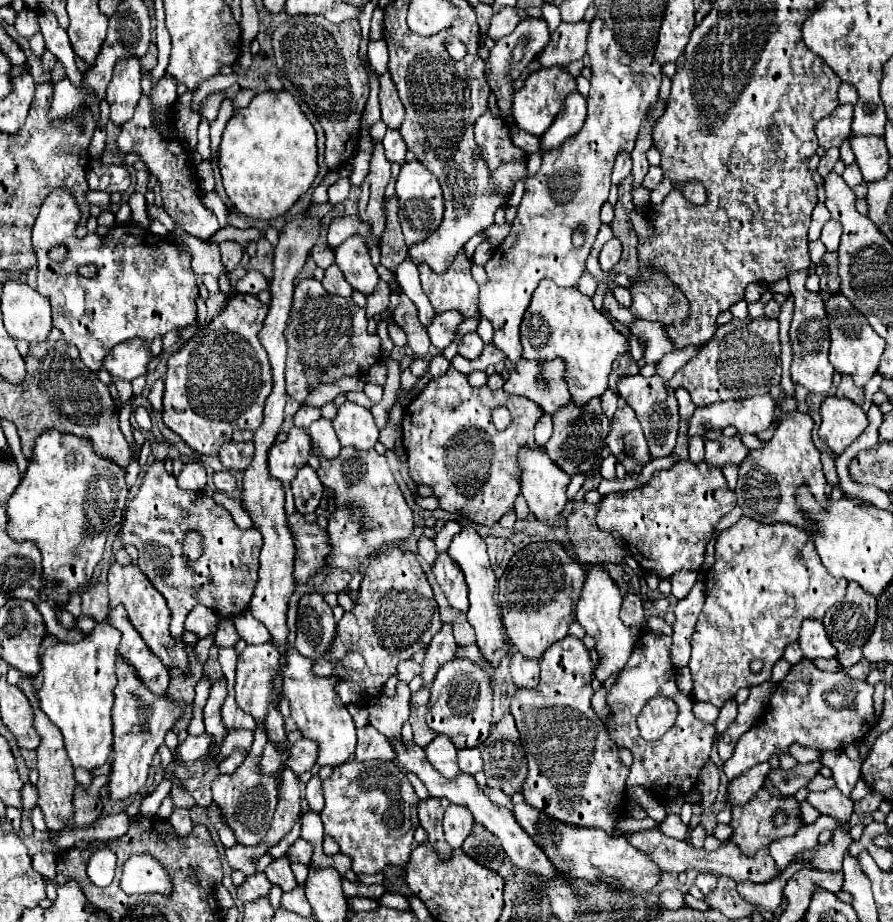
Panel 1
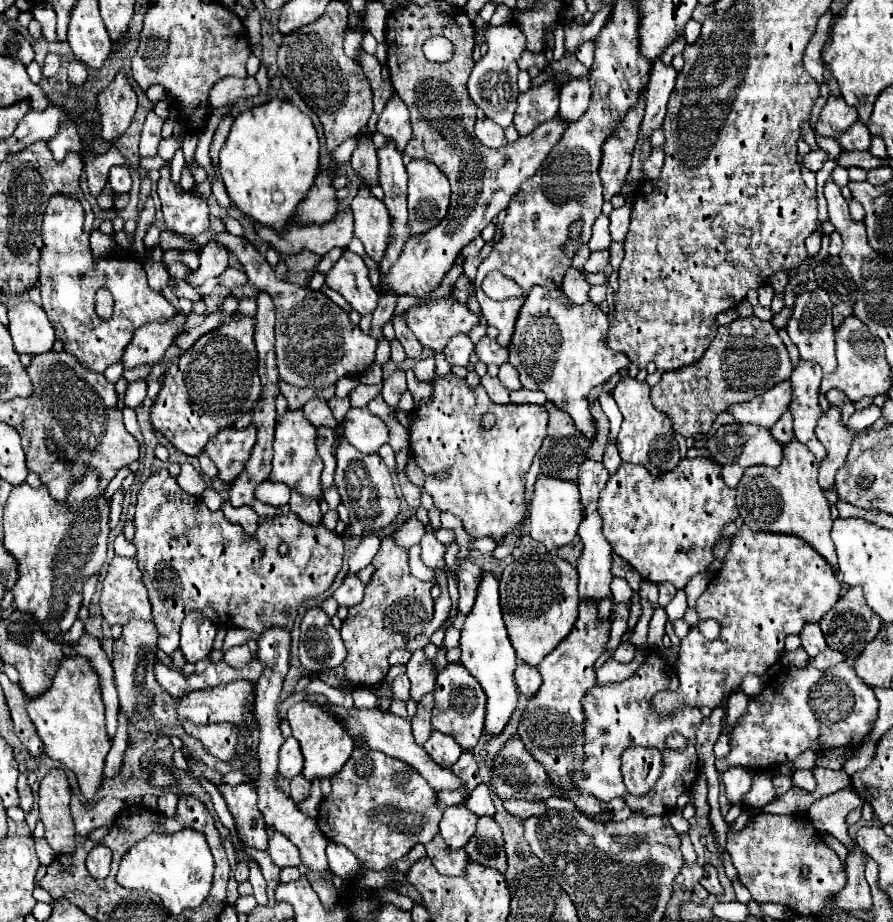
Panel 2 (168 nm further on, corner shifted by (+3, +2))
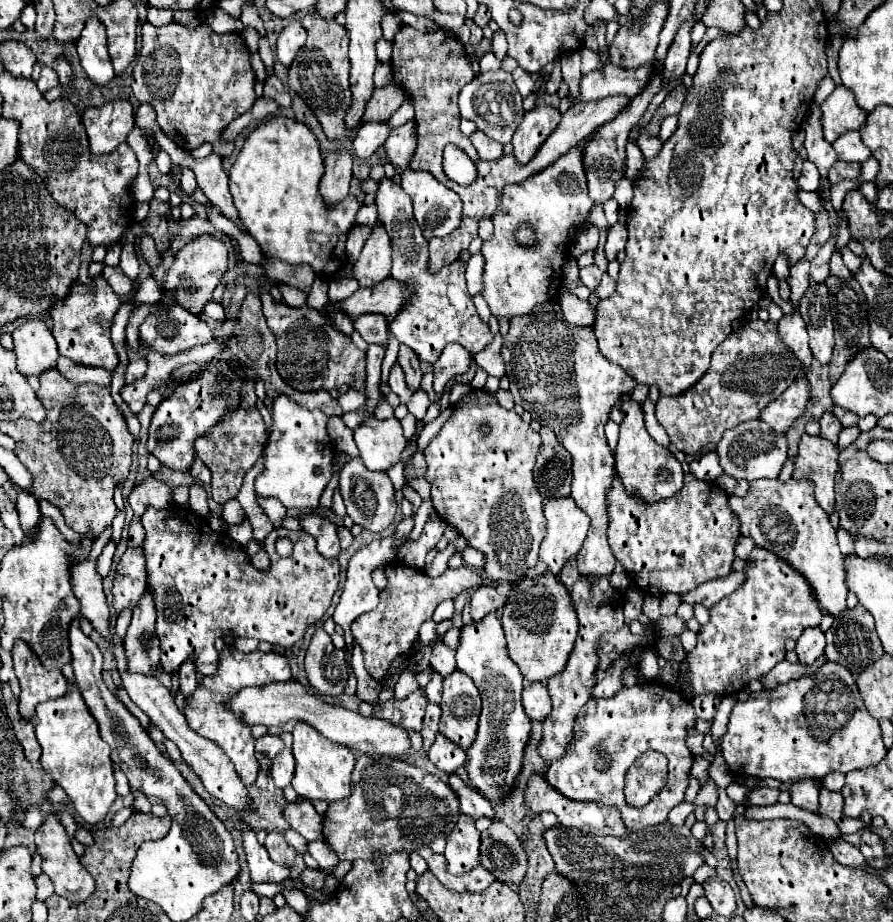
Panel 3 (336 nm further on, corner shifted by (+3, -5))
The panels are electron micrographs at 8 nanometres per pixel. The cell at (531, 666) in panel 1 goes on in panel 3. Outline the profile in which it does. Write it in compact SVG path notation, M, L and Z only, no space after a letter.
M527 683L523 689L523 707L531 721L543 721L551 713L551 699L543 683Z

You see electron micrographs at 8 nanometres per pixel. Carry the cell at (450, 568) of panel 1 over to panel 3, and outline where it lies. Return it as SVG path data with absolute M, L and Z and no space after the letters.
M483 585L483 587L475 589L471 595L471 603L469 603L471 617L473 617L473 621L481 621L485 615L499 611L505 603L507 603L507 597L499 595L493 585Z

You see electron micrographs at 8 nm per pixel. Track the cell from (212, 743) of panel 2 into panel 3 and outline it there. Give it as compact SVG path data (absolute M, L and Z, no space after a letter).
M225 645L225 649L219 653L217 667L219 669L215 671L215 675L203 677L199 681L195 693L191 695L191 699L185 701L185 719L195 733L213 741L227 753L227 757L235 765L237 775L249 787L255 783L255 777L259 771L259 763L255 759L255 739L251 733L251 725L243 723L237 715L233 715L229 711L227 703L231 697L235 697L245 687L265 687L265 685L277 683L277 681L291 681L291 669L289 669L287 657L283 657L279 653L273 653L273 651L263 653L259 649L251 651L251 653L243 653L233 645Z

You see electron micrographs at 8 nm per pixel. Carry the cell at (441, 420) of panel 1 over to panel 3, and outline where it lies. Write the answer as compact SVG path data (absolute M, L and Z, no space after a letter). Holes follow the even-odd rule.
M471 391L469 395L465 395L453 409L453 415L451 419L441 427L441 431L437 433L437 437L433 437L433 441L429 443L429 447L425 449L425 461L429 465L427 469L427 481L431 483L431 501L433 501L433 507L437 511L437 515L451 527L455 527L459 531L459 535L463 535L469 543L469 547L481 551L485 555L485 575L495 581L495 583L517 583L519 579L527 577L527 569L535 567L537 565L537 553L539 553L539 545L545 537L545 515L543 515L543 497L539 495L535 483L533 483L533 465L535 465L535 455L539 451L539 433L535 433L515 411L507 411L503 409L497 399L491 395L491 393L485 393L485 391ZM483 425L489 425L489 433L483 435L481 433L481 427Z

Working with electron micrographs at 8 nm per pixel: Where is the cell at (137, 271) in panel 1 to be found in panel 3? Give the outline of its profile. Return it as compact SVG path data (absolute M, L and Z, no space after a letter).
M101 275L95 277L91 285L73 285L67 299L61 299L51 309L53 337L59 345L59 353L83 365L103 367L107 371L113 371L119 365L119 357L111 343L109 327L119 305L121 305L119 297L113 293L109 283Z

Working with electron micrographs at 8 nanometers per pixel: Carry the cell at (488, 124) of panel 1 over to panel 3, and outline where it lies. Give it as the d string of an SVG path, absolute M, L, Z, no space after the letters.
M475 131L469 139L471 139L473 147L477 149L479 159L499 159L503 155L503 145L495 143L487 135L483 135L483 131Z

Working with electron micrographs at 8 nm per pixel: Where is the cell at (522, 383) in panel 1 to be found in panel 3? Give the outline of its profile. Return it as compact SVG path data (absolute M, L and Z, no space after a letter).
M497 333L493 343L489 343L483 351L473 355L473 361L477 363L477 367L481 367L483 371L487 371L487 375L493 375L497 379L501 379L505 375L505 365L503 365L500 353L502 345L502 336Z

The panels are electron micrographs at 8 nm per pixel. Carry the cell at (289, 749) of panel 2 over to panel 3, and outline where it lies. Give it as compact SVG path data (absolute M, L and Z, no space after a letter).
M283 749L281 753L277 753L277 757L273 759L273 765L271 765L271 777L273 777L275 785L279 789L287 787L293 779L293 771L295 771L295 757L291 755L289 749Z

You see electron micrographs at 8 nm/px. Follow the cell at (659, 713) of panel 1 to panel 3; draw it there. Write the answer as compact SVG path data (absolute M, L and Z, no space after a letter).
M755 547L749 555L749 565L745 567L747 581L729 597L721 599L717 605L709 609L711 619L705 627L699 631L699 643L697 647L687 655L689 661L689 677L679 679L681 687L685 683L691 685L693 693L719 693L719 695L731 695L747 687L749 681L761 679L769 669L773 669L779 661L785 659L785 639L799 639L803 629L807 627L819 627L823 611L813 601L813 591L809 583L805 583L803 575L791 569L791 565L783 563L773 553L767 553L759 547Z

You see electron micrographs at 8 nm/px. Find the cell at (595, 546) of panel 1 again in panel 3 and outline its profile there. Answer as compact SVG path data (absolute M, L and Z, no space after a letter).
M571 559L571 561L567 561L567 565L565 565L563 571L561 571L561 583L563 583L567 589L571 589L577 579L579 579L579 569L577 569L577 565L575 565L575 559Z

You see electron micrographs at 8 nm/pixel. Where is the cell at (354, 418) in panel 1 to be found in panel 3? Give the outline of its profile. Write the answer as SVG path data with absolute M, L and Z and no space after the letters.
M391 417L383 421L369 419L361 427L357 427L355 443L367 469L387 471L399 461L399 455L405 449L407 439L403 437L401 423L395 417Z

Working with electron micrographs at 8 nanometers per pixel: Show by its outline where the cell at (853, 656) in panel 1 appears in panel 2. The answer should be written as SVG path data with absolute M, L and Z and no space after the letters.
M825 648L817 658L813 658L815 668L829 668L829 666L837 666L841 662L845 662L845 656L831 650L831 648Z

